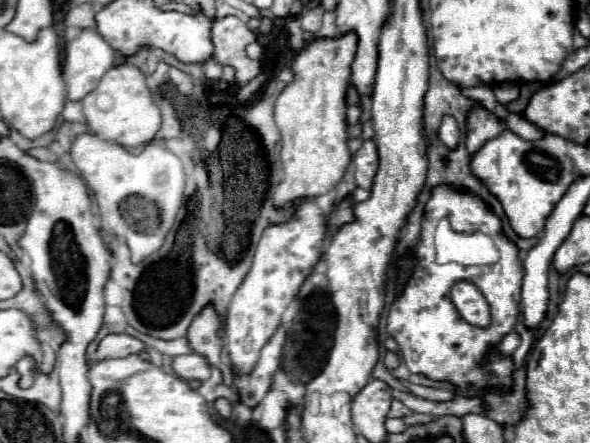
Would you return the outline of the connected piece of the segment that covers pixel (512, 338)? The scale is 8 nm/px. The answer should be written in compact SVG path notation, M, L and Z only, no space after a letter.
M509 333L507 337L503 337L503 341L501 343L497 343L497 351L501 353L501 355L505 355L505 357L511 357L513 355L513 351L519 347L519 335L517 333Z

